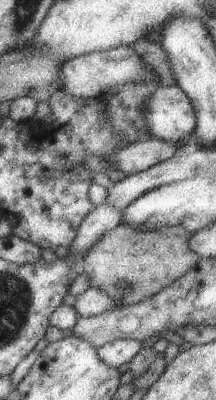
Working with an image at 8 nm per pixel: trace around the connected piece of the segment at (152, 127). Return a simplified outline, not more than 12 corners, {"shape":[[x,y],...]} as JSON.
{"shape":[[176,84],[159,85],[143,109],[149,136],[178,142],[196,116]]}

